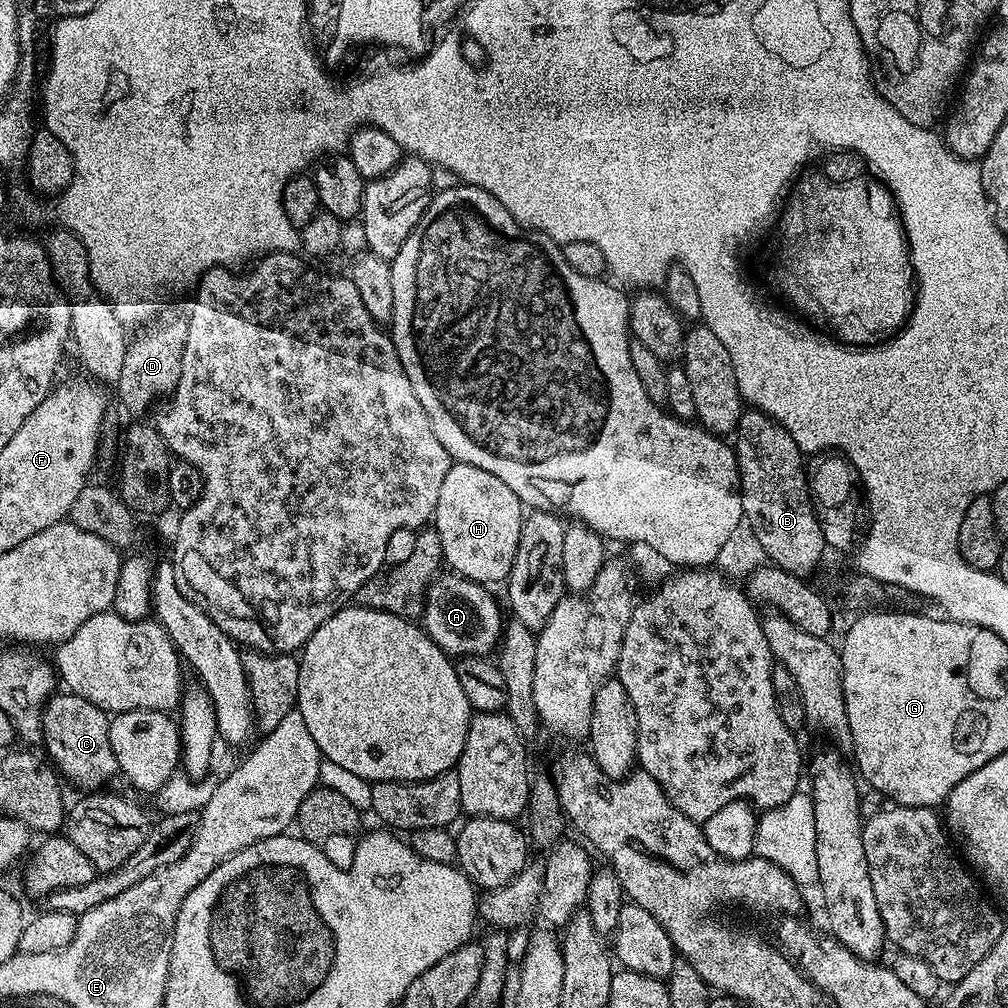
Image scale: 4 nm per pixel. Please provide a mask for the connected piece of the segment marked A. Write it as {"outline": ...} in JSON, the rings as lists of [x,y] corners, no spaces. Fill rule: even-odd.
{"outline":[[[455,574],[437,575],[428,588],[428,594],[424,598],[424,614],[422,627],[428,633],[428,637],[438,647],[447,652],[449,657],[459,658],[461,656],[488,656],[497,651],[500,637],[504,631],[506,617],[500,613],[500,604],[491,596],[489,589],[483,584],[468,580],[464,576]]]}

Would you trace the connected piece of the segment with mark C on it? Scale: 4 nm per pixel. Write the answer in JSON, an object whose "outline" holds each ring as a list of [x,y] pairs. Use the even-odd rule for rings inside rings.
{"outline":[[[64,690],[49,696],[42,713],[42,741],[44,740],[45,746],[48,747],[47,759],[67,783],[69,780],[76,788],[100,790],[107,780],[117,779],[120,767],[114,758],[114,749],[110,746],[109,719],[109,713],[94,706],[94,702],[86,702],[86,698],[78,698],[70,691]]]}

